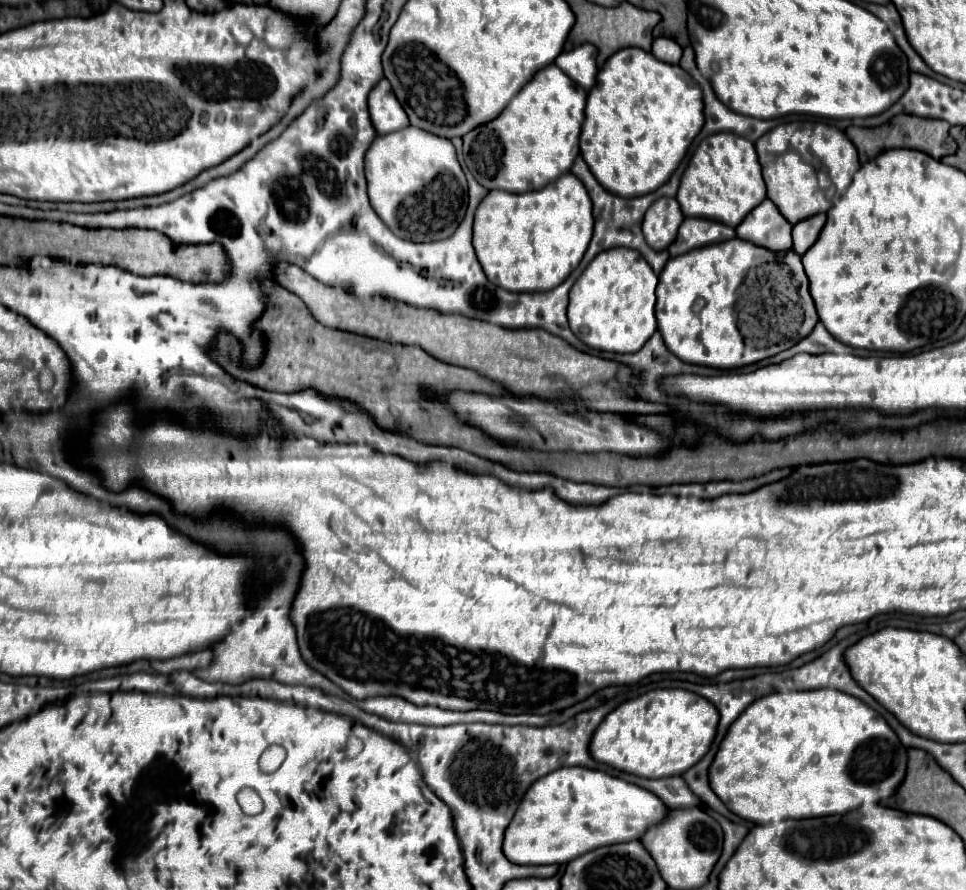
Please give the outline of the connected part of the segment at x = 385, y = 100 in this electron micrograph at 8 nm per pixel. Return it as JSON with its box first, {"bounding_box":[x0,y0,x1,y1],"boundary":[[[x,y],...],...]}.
{"bounding_box":[369,78,409,134],"boundary":[[[383,78],[369,94],[369,114],[379,134],[391,134],[409,126],[409,116],[397,102],[389,80]]]}

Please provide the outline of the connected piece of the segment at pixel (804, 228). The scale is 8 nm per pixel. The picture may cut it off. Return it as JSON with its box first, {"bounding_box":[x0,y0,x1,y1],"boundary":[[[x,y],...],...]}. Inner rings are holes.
{"bounding_box":[793,214,825,254],"boundary":[[[817,214],[813,218],[797,222],[793,226],[793,250],[797,254],[805,254],[809,246],[817,240],[823,226],[825,226],[825,214]]]}

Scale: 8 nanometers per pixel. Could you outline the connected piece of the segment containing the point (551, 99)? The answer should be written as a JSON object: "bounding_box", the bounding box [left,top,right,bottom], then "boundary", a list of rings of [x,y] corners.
{"bounding_box":[463,64,587,192],"boundary":[[[555,64],[539,70],[533,80],[509,102],[509,106],[491,122],[477,126],[463,136],[463,156],[469,172],[487,190],[507,192],[531,192],[541,190],[557,176],[571,170],[573,160],[579,156],[579,134],[585,120],[587,92],[577,86],[561,68]]]}

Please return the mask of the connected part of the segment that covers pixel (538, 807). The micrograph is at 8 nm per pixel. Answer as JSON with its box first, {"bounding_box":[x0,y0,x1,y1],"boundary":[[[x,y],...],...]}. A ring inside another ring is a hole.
{"bounding_box":[503,768,671,864],"boundary":[[[559,768],[553,774],[537,780],[525,794],[521,806],[517,808],[513,822],[505,832],[503,852],[515,864],[567,864],[589,850],[611,846],[613,842],[629,842],[631,838],[641,838],[651,826],[663,822],[671,814],[671,808],[657,798],[657,794],[625,782],[621,778],[609,776],[601,770],[591,768]]]}

